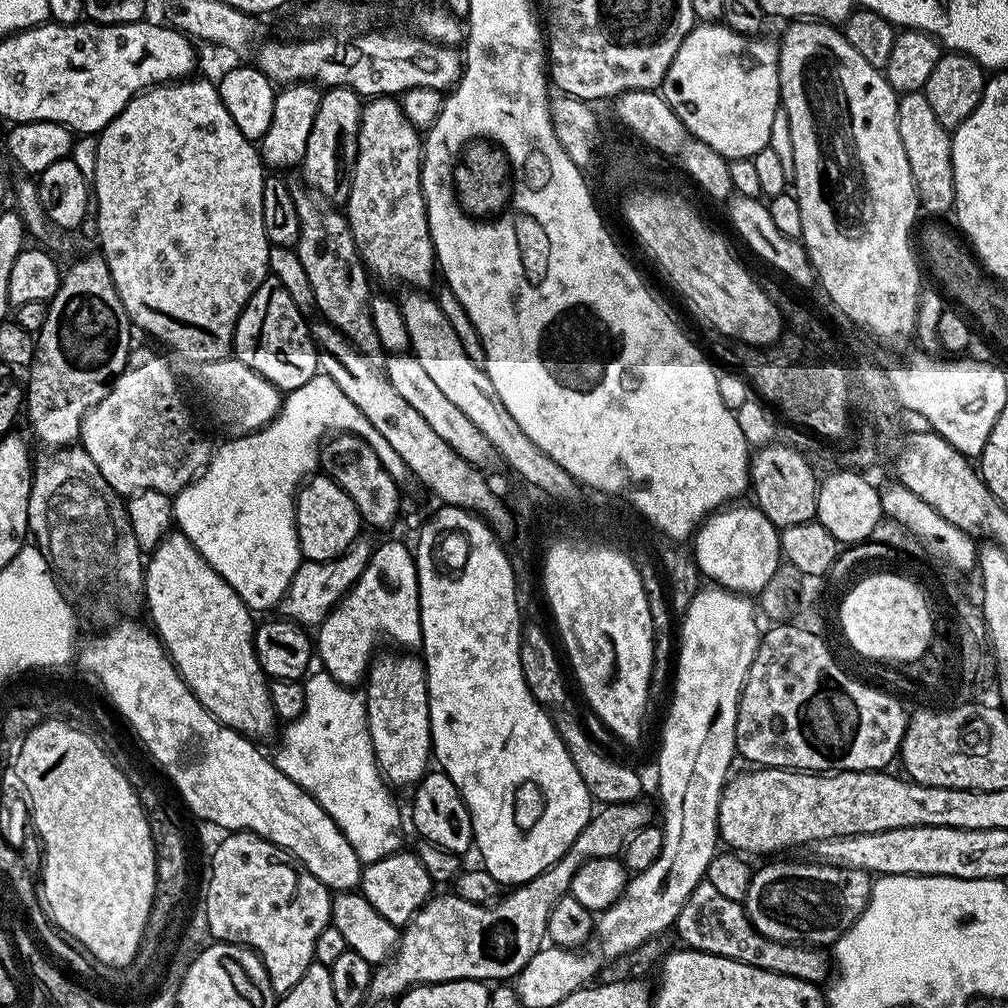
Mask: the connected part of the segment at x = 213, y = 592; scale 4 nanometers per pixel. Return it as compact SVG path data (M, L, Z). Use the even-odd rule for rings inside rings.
M179 530L169 531L151 549L144 570L143 599L148 604L151 627L168 652L168 657L180 671L180 677L190 686L190 690L206 706L215 720L227 728L232 728L249 738L268 736L277 731L278 717L270 702L269 677L260 669L254 643L253 613L241 602L240 596L202 558L202 554L184 537Z

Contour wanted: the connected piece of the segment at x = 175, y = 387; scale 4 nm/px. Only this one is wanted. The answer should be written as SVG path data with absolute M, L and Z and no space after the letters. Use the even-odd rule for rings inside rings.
M140 346L129 352L126 366L116 375L106 396L88 409L78 444L102 470L102 478L121 494L146 490L178 493L207 468L214 451L214 444L196 425L167 358Z

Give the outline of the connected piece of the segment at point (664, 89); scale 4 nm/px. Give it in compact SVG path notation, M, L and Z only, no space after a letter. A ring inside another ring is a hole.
M700 22L686 34L674 62L664 75L658 89L664 101L678 114L689 137L714 146L718 154L727 156L729 161L747 160L758 154L758 150L769 147L774 112L782 105L780 102L780 75L778 74L777 45L768 40L760 40L759 35L743 36L730 30L722 22Z

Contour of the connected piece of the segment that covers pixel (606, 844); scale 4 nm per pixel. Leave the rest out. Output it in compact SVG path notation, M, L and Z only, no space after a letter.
M627 800L597 807L566 854L542 874L513 887L516 889L504 901L491 906L475 904L458 894L436 894L425 900L403 925L396 951L373 971L371 995L391 1001L417 984L441 984L447 980L511 981L545 943L551 908L561 896L571 893L576 871L587 860L619 857L637 830L653 823L652 808L644 803Z

